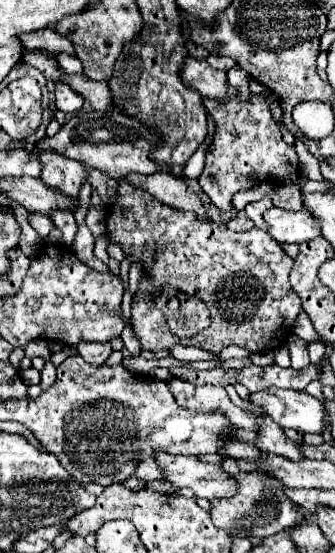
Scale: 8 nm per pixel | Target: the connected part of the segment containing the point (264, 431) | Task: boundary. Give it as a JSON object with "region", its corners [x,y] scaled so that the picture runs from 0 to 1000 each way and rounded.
{"region":[[[773,752],[767,759],[767,778],[761,778],[767,792],[761,792],[761,807],[779,817],[809,817],[863,832],[899,832],[904,821],[893,814],[893,799],[857,796],[845,785],[845,774],[827,770],[827,763],[815,763],[797,752]]]}

